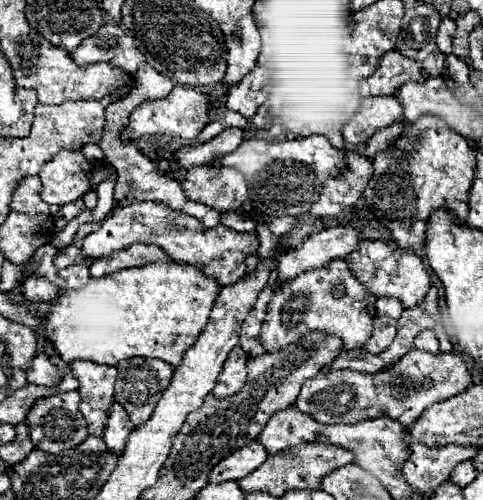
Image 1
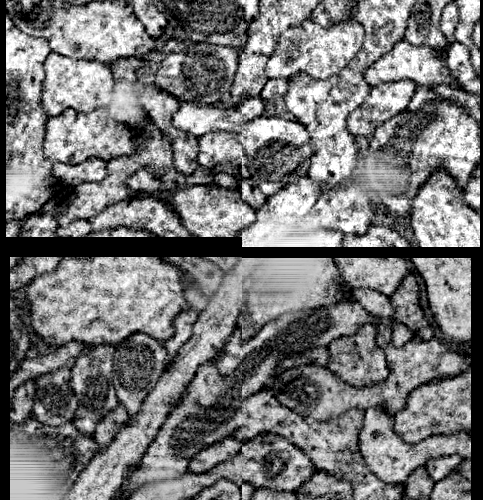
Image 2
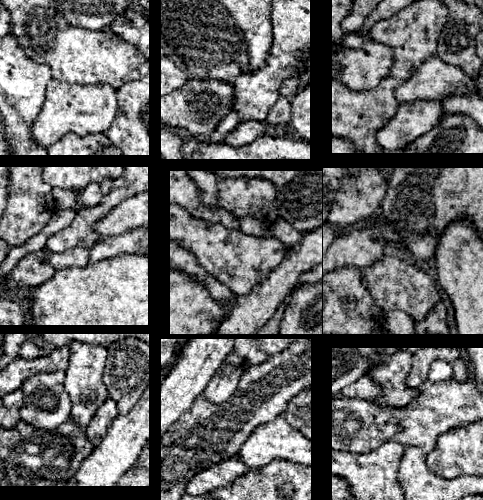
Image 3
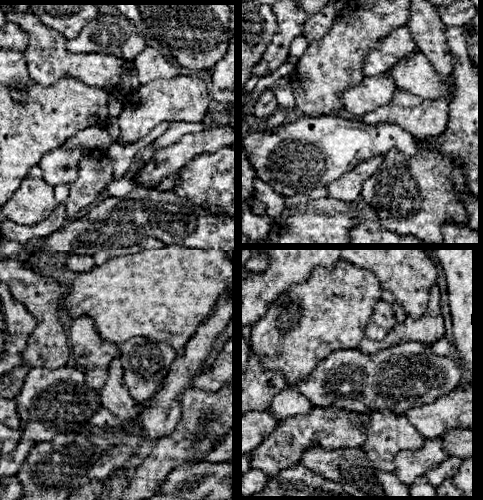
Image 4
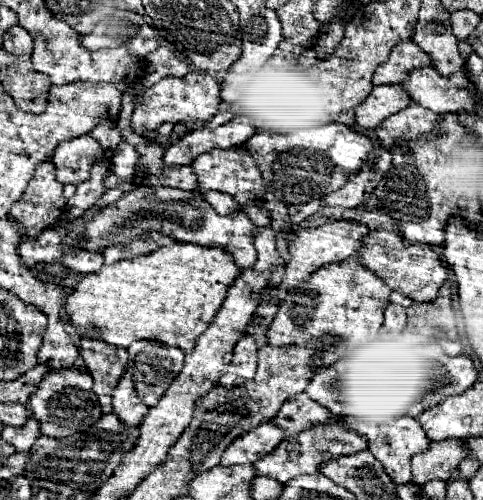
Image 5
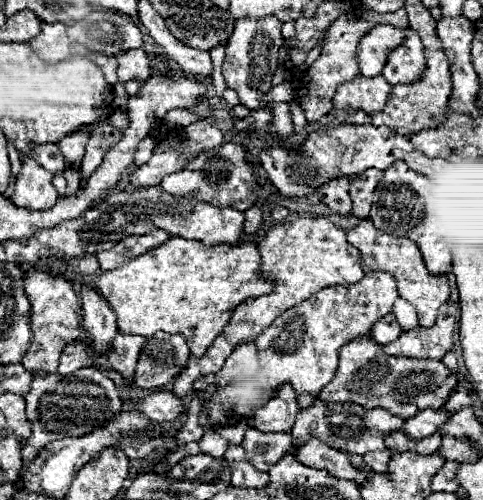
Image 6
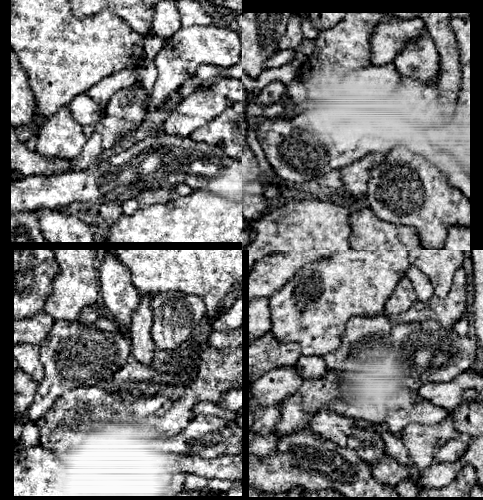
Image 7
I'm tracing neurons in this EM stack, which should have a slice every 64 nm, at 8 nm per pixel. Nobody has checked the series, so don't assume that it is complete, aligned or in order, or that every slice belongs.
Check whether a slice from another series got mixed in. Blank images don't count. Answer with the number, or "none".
none

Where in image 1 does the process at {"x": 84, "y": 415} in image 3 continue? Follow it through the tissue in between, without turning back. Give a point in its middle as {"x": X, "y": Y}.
{"x": 97, "y": 383}

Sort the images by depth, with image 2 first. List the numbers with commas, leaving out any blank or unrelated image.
2, 3, 1, 5, 4, 7, 6

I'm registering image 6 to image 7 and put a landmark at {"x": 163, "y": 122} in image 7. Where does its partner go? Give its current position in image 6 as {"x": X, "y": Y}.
{"x": 138, "y": 172}

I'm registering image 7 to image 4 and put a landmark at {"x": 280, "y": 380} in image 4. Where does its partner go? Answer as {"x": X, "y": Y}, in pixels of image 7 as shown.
{"x": 300, "y": 347}

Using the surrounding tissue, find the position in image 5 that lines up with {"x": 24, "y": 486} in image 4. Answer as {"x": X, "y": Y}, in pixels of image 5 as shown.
{"x": 34, "y": 487}

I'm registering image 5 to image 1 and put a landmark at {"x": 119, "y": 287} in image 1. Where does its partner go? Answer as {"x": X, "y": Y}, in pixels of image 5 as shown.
{"x": 133, "y": 272}

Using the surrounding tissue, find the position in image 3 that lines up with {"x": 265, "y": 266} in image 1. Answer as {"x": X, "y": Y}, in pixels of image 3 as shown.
{"x": 285, "y": 275}

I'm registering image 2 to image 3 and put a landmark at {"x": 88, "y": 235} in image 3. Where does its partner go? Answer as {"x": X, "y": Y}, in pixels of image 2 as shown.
{"x": 90, "y": 205}

